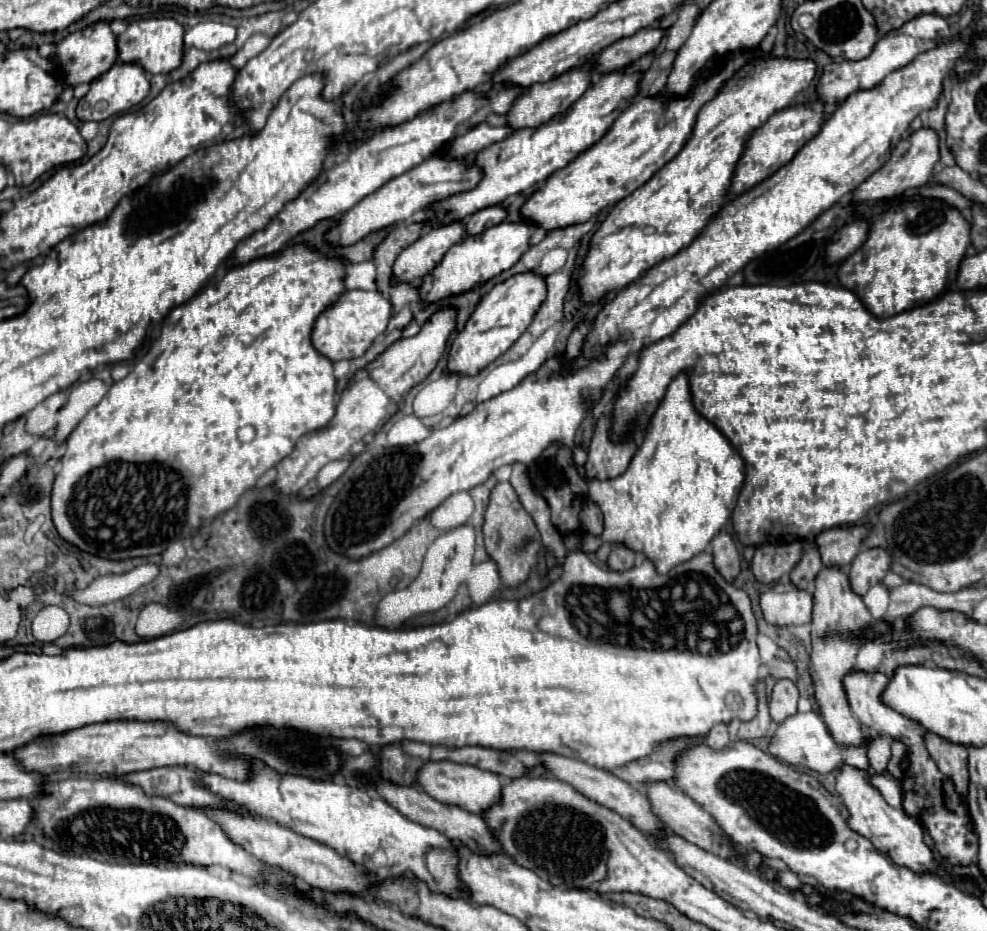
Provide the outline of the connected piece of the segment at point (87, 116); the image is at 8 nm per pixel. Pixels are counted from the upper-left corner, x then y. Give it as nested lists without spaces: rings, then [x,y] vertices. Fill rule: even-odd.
[[[117,62],[111,70],[107,70],[105,74],[101,74],[99,78],[95,78],[91,82],[89,92],[77,104],[77,118],[81,122],[107,120],[113,114],[121,114],[121,112],[135,108],[147,94],[149,94],[149,80],[145,78],[145,70],[139,68],[137,64],[123,64],[123,62],[119,64]]]

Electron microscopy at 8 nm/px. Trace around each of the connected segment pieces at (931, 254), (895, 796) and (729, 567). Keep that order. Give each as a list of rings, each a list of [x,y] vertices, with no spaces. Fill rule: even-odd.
[[[923,198],[919,202],[903,202],[901,206],[889,210],[883,218],[875,220],[869,228],[869,236],[863,246],[853,252],[839,268],[839,282],[851,290],[863,306],[877,318],[891,318],[899,312],[911,310],[923,302],[933,300],[943,294],[957,278],[959,264],[969,246],[969,222],[961,212],[937,198]]]
[[[875,776],[871,780],[871,784],[879,788],[879,792],[885,796],[887,804],[891,804],[893,808],[901,808],[901,790],[893,780],[883,780],[883,776]]]
[[[719,532],[711,540],[711,554],[713,554],[713,562],[715,562],[715,568],[719,570],[719,574],[723,574],[723,578],[727,578],[727,582],[733,582],[735,576],[739,574],[739,564],[741,564],[733,538],[725,532]]]

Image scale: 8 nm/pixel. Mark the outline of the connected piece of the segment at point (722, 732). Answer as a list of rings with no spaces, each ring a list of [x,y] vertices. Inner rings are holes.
[[[717,724],[715,728],[711,728],[711,732],[707,734],[707,740],[705,740],[705,744],[709,748],[713,748],[713,750],[721,750],[729,742],[731,742],[731,738],[729,738],[729,732],[727,732],[727,726],[725,724]]]

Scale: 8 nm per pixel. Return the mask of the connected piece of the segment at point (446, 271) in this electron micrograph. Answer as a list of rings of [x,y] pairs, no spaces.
[[[521,220],[521,222],[501,222],[499,226],[493,226],[491,230],[485,230],[477,236],[467,236],[465,240],[457,242],[447,250],[447,254],[441,258],[441,262],[431,270],[431,274],[423,276],[419,286],[421,304],[429,306],[433,302],[459,296],[465,292],[475,290],[477,286],[485,284],[493,276],[509,270],[517,260],[523,256],[523,252],[529,248],[529,238],[533,234],[533,224]]]

